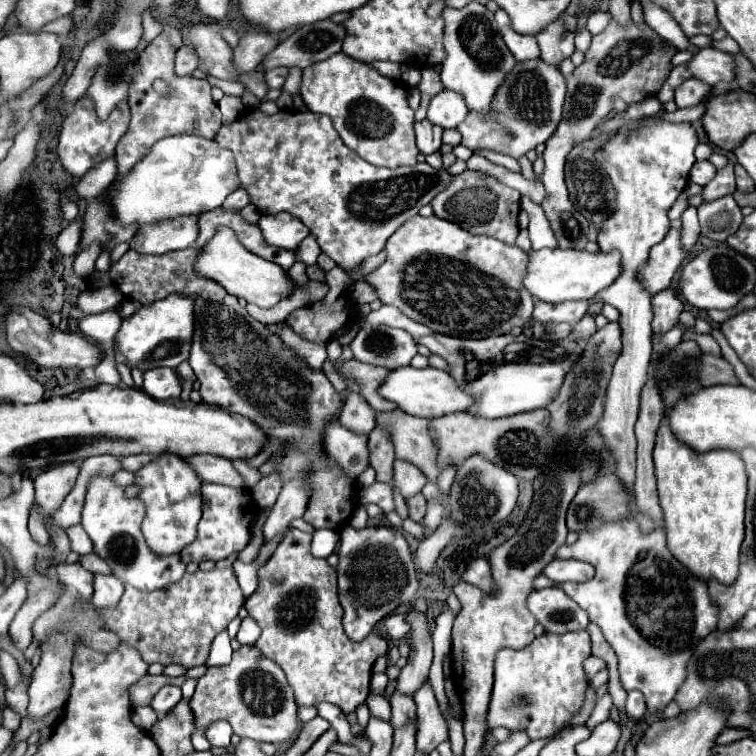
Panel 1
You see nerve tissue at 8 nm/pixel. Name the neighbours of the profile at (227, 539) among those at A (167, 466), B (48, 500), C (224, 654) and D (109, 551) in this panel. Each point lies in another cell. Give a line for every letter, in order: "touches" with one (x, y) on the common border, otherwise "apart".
A: touches (199, 520)
B: apart
C: apart
D: touches (182, 559)

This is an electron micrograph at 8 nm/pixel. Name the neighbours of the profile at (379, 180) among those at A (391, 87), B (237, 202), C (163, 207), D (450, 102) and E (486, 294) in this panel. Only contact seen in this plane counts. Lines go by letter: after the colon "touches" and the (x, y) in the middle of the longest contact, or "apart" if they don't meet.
A: touches (353, 149)
B: touches (247, 193)
C: touches (234, 159)
D: apart
E: touches (396, 229)

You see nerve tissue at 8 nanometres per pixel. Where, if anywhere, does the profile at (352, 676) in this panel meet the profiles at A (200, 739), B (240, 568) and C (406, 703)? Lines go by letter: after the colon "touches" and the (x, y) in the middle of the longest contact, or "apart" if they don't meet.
A: touches (282, 670)
B: touches (257, 584)
C: apart

